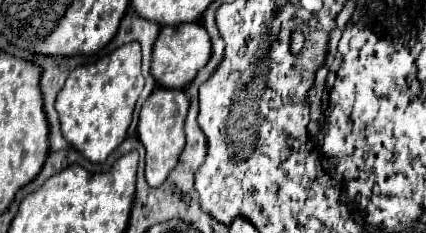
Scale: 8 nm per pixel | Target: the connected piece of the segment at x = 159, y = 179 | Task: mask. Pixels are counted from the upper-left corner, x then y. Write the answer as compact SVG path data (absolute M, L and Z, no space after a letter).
M154 88L150 98L140 110L138 138L146 148L146 180L150 186L160 186L168 174L176 168L180 154L184 150L184 120L188 112L188 96L184 90Z

